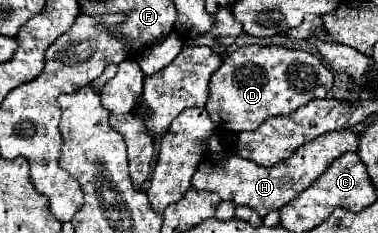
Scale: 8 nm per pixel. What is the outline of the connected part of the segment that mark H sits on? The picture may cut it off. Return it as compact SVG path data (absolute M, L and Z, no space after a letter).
M344 129L344 131L330 131L314 141L302 145L290 159L274 165L274 167L260 167L248 159L242 159L230 151L224 153L210 153L204 157L204 161L198 165L196 175L192 177L192 187L198 191L214 191L222 197L222 201L232 201L236 205L246 205L254 209L260 217L268 215L270 211L276 211L284 207L288 201L292 201L298 193L302 193L314 179L318 179L334 159L348 151L358 149L360 135Z

